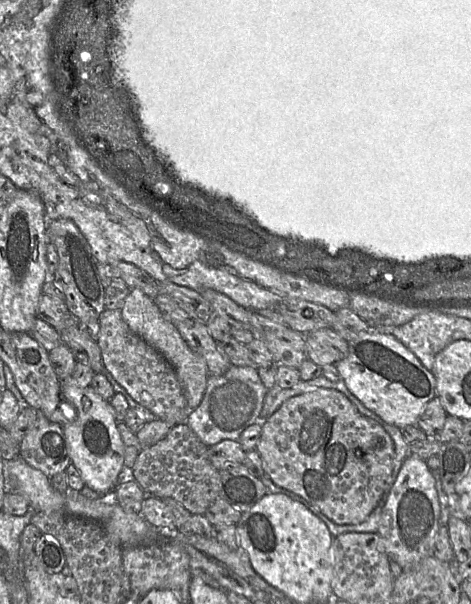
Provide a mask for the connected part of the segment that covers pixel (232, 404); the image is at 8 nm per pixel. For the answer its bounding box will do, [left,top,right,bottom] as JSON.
[186,365,267,447]

